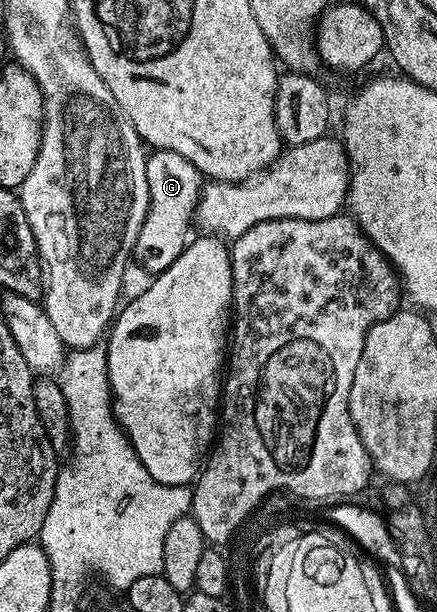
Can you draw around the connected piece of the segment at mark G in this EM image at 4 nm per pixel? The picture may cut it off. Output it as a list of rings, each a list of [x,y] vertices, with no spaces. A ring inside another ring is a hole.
[[[160,148],[148,155],[145,178],[149,178],[149,210],[137,234],[133,260],[150,274],[158,274],[177,262],[188,243],[187,227],[195,220],[205,177],[189,158],[181,158],[181,154],[173,154],[173,150]]]

